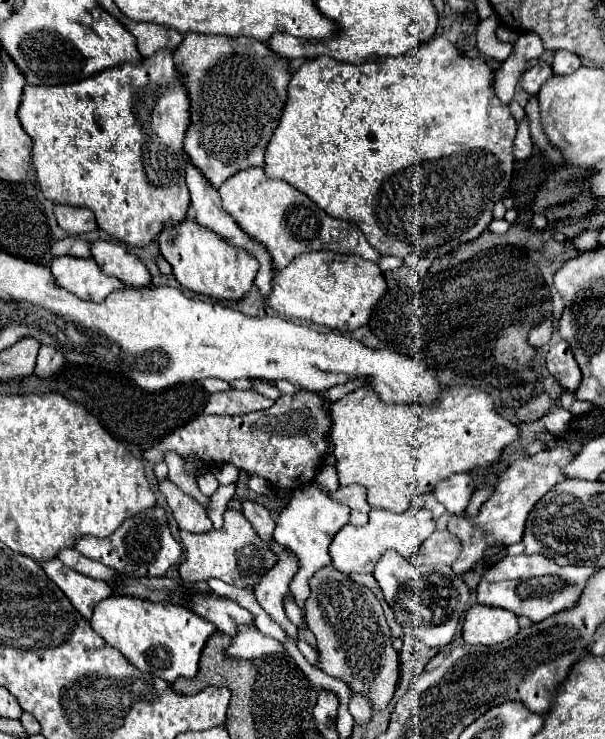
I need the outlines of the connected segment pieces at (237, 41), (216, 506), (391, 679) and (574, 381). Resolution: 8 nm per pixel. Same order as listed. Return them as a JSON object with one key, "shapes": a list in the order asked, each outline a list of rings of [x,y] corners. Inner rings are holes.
{"shapes":[[[[194,32],[182,40],[174,56],[192,100],[192,124],[184,138],[190,162],[214,188],[220,188],[240,170],[264,166],[266,144],[286,104],[288,60],[272,56],[264,42],[254,38]]],[[[230,484],[230,486],[218,486],[218,490],[210,496],[210,502],[206,506],[208,510],[208,518],[212,520],[214,528],[220,528],[222,524],[222,514],[228,506],[228,502],[232,500],[234,496],[234,490],[236,490],[236,484]]],[[[332,564],[320,568],[310,578],[308,584],[310,584],[310,596],[306,600],[306,622],[318,642],[320,670],[344,680],[352,690],[366,694],[372,700],[374,710],[384,710],[396,690],[396,684],[400,678],[400,668],[398,668],[398,652],[392,648],[392,632],[386,624],[384,610],[382,610],[378,598],[370,592],[370,588],[354,582],[350,576],[336,570]]],[[[566,340],[556,342],[548,356],[546,356],[546,368],[548,372],[560,382],[560,386],[568,392],[574,392],[580,386],[580,368],[574,360],[574,354],[570,350],[570,344]]]]}

